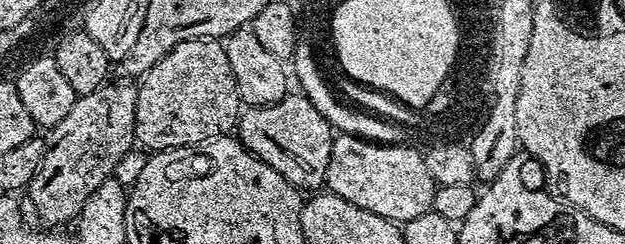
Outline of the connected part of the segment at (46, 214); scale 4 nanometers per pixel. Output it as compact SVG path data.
M107 81L92 93L77 96L68 114L55 127L49 128L42 160L28 188L30 203L47 228L61 228L61 223L73 224L88 197L115 174L114 166L122 155L129 153L130 146L135 146L137 92L133 82Z

